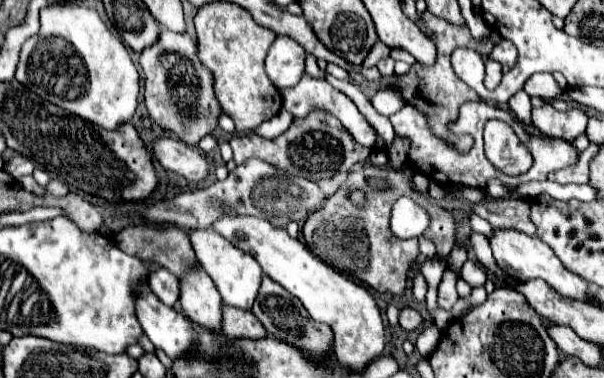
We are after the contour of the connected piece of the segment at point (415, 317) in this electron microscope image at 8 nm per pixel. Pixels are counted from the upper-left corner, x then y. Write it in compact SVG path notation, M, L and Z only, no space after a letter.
M404 307L400 311L400 325L402 325L404 331L414 331L414 329L418 329L418 327L424 325L424 319L422 319L422 315L416 309Z

